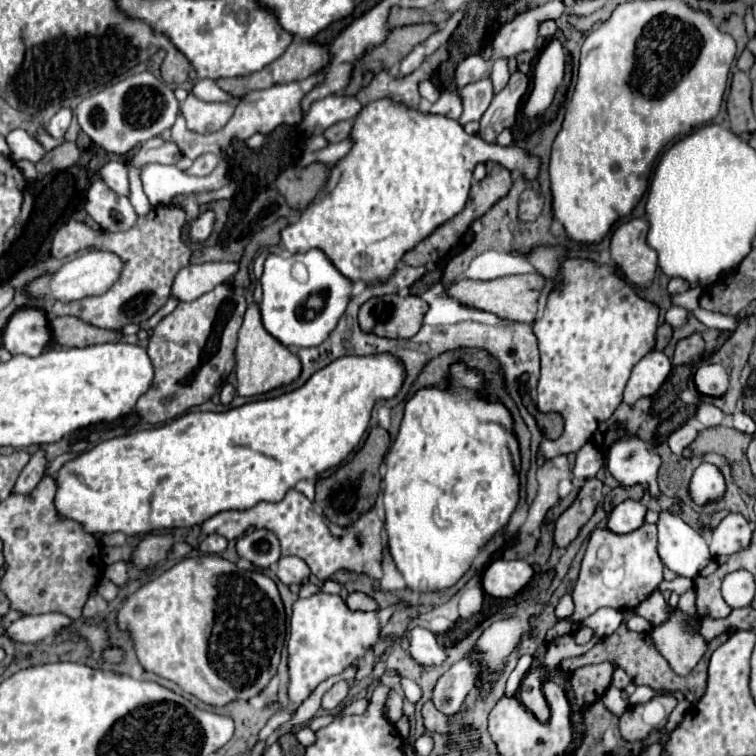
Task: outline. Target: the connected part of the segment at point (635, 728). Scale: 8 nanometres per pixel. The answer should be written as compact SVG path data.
M630 706L622 716L620 716L620 734L628 742L636 742L646 738L646 732L650 732L652 726L648 728L642 720L642 706Z

